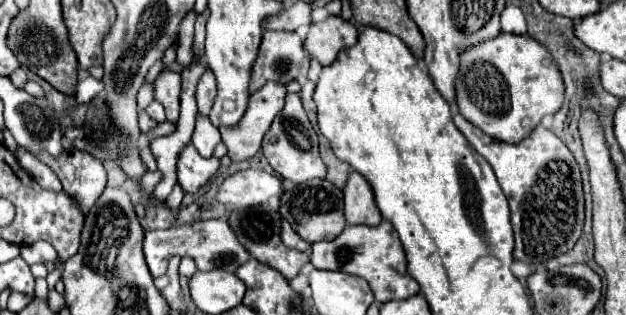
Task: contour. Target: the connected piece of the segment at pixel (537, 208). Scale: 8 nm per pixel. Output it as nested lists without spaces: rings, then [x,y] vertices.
[[[454,114],[456,128],[492,166],[502,192],[510,204],[516,238],[514,258],[522,262],[548,262],[574,248],[584,226],[584,192],[580,166],[568,146],[548,128],[536,126],[520,144],[508,144],[486,136],[462,114]]]

